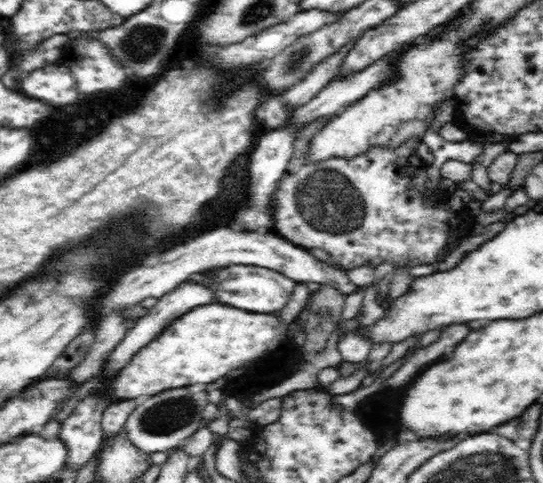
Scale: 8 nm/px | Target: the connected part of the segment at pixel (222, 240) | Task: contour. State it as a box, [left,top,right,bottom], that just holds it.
[99,228,356,316]

